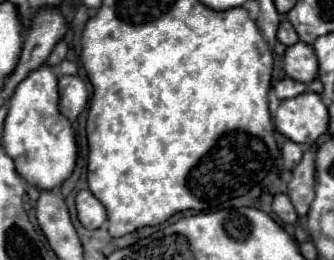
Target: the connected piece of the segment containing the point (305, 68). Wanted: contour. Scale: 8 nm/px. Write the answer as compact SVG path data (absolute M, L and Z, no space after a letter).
M299 41L297 45L289 45L283 55L283 69L291 79L311 83L317 77L317 57L311 45Z

